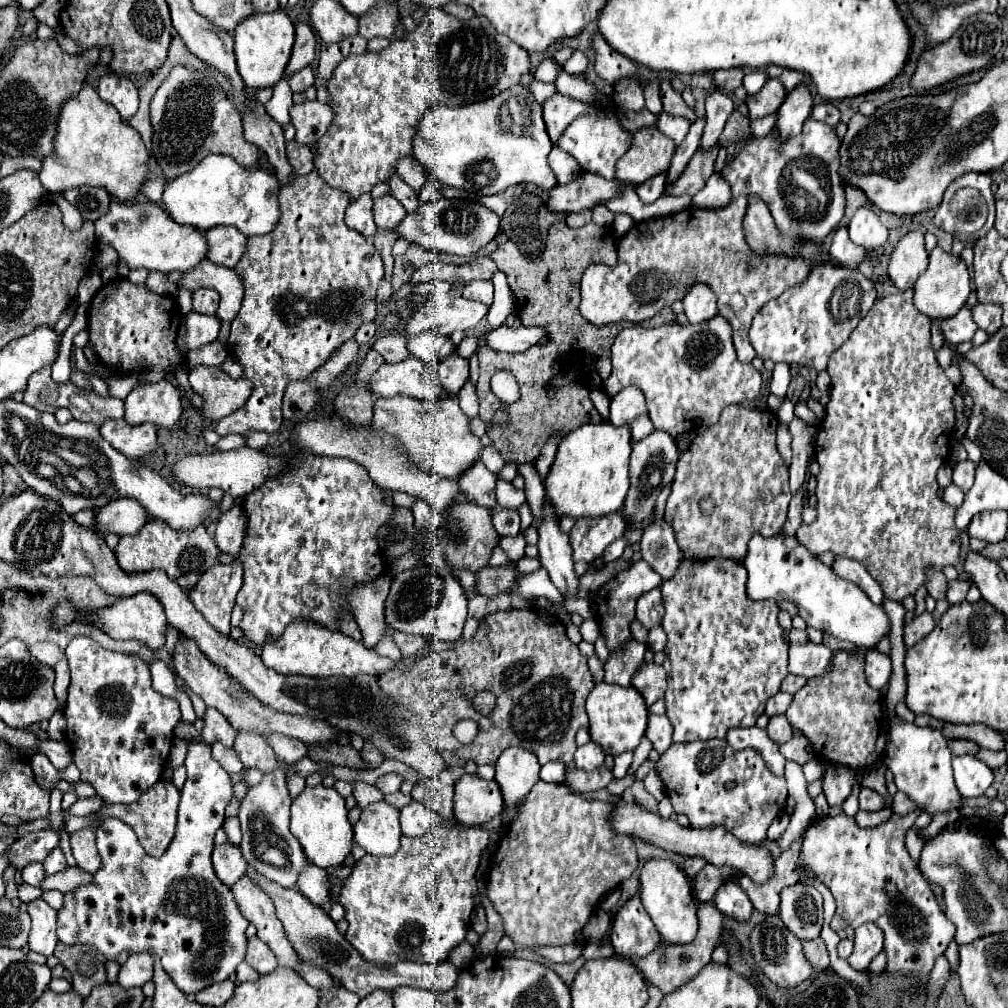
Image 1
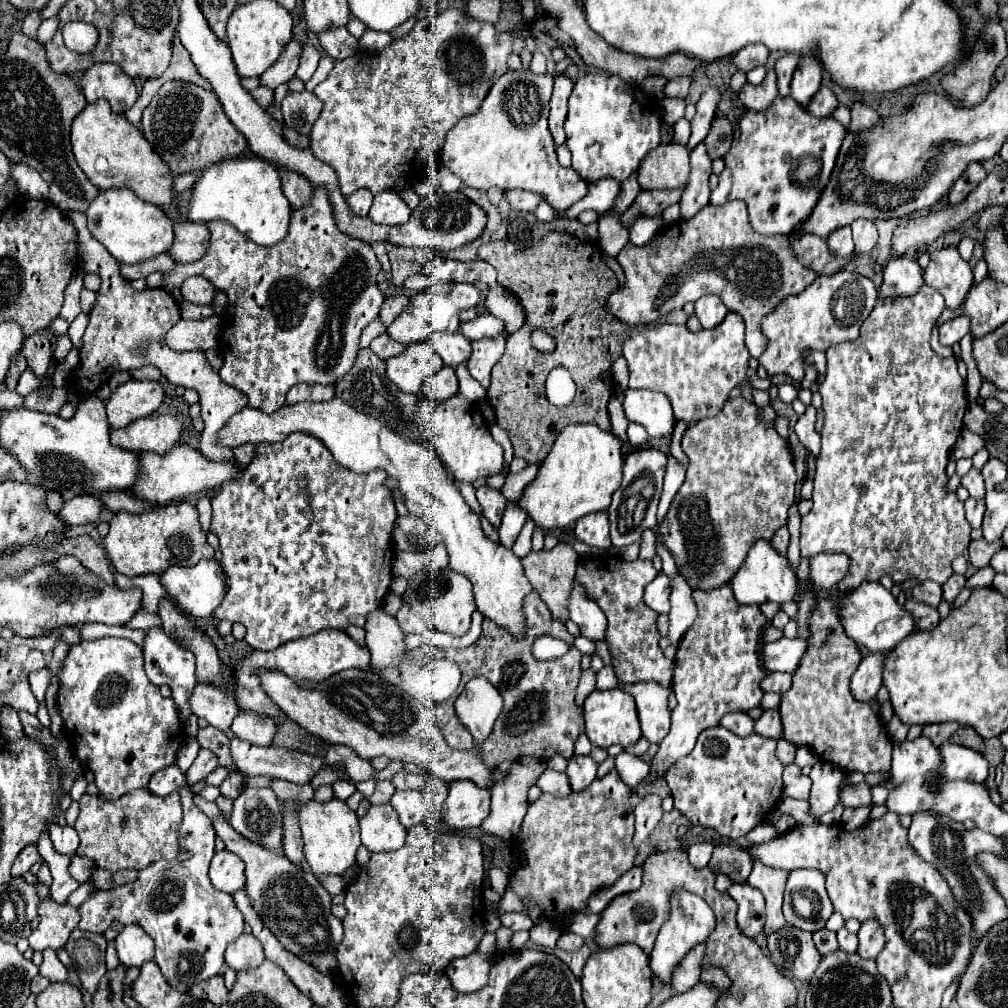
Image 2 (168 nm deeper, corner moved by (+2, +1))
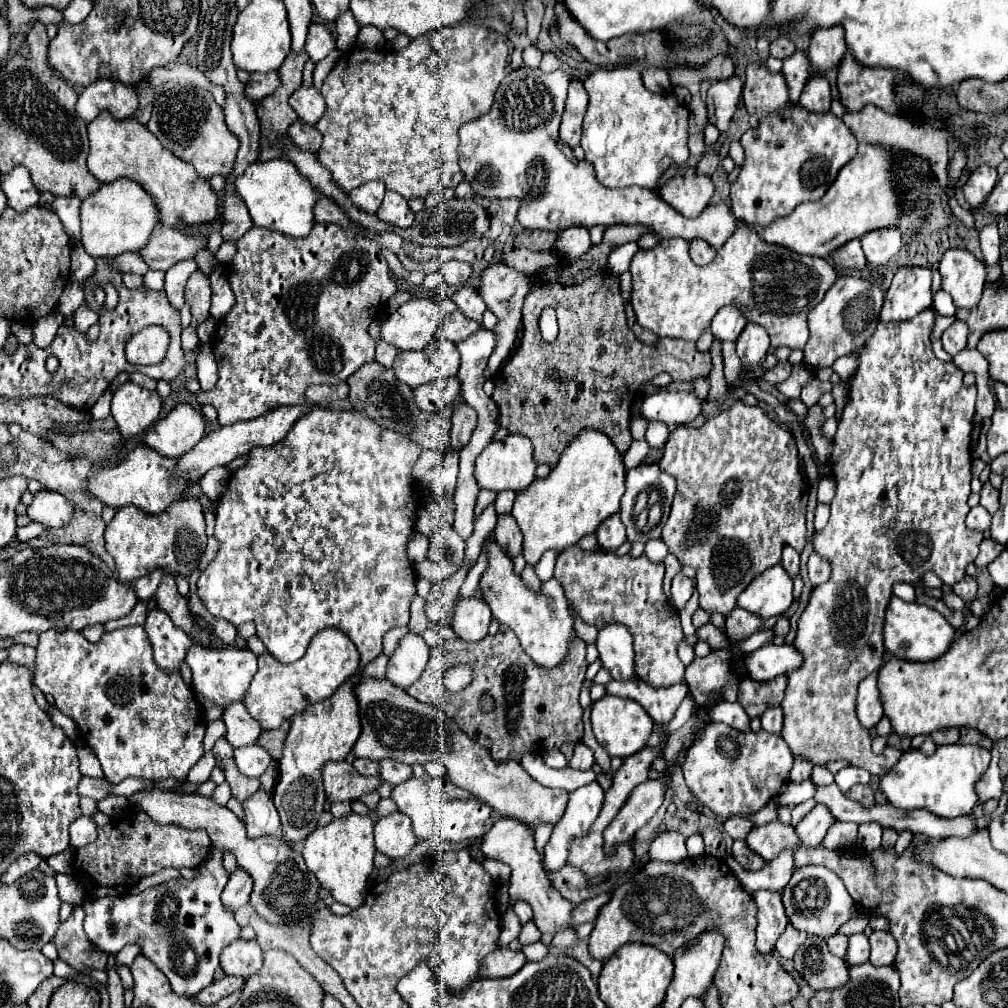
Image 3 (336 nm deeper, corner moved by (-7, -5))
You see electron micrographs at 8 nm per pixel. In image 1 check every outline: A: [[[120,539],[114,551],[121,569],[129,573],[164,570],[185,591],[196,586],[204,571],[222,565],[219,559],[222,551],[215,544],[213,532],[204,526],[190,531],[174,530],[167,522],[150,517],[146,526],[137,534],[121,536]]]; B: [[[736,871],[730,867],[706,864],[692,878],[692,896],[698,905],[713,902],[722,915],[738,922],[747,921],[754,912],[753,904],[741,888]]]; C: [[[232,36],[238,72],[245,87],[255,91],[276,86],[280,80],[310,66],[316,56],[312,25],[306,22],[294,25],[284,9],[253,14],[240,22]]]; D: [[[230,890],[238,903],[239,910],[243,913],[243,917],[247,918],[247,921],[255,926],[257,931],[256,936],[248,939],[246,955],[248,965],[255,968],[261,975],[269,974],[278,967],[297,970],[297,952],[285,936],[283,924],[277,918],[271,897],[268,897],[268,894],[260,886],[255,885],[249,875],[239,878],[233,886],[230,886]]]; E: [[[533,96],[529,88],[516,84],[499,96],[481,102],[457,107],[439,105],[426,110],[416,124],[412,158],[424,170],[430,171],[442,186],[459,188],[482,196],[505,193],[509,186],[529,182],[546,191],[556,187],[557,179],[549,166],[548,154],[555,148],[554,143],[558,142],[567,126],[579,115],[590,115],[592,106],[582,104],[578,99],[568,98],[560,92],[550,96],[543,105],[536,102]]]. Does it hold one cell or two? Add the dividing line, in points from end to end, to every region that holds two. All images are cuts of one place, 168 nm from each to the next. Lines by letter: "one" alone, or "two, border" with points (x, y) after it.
A: one
B: two, border (736, 880), (725, 881), (714, 892), (712, 901)
C: two, border (294, 25), (294, 41), (284, 71), (286, 76)
D: two, border (256, 934), (271, 948), (279, 966)
E: two, border (542, 105), (542, 120), (548, 138), (553, 143)

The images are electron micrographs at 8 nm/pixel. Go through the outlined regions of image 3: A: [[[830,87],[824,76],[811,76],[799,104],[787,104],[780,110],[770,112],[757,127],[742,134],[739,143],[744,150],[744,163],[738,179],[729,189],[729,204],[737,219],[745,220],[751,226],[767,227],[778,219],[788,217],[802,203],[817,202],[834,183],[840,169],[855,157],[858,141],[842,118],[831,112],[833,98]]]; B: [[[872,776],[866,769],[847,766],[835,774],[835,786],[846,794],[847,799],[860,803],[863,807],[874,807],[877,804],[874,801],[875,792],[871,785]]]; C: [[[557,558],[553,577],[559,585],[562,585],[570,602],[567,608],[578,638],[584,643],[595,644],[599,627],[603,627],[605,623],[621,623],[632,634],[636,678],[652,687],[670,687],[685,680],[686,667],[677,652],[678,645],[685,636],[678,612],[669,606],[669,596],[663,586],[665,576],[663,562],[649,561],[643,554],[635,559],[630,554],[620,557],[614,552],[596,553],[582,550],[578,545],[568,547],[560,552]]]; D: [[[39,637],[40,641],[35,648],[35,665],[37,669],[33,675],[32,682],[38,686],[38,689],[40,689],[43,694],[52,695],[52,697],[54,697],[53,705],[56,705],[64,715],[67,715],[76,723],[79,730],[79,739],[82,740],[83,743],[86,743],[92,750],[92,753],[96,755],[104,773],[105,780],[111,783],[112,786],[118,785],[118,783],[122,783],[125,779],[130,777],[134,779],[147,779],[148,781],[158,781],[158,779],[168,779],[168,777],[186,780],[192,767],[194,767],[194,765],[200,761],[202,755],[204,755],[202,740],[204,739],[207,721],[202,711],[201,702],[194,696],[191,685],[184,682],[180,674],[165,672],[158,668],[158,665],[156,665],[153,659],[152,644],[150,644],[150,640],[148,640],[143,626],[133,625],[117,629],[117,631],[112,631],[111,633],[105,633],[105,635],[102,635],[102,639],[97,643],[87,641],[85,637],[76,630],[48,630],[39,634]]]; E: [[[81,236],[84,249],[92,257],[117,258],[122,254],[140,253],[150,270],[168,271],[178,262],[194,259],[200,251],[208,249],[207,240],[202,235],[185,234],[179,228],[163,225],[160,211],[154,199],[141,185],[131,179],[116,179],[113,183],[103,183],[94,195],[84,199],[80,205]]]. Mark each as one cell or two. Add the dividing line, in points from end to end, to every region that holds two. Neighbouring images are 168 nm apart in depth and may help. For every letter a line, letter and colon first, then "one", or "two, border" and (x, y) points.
A: two, border (799, 104), (808, 110), (818, 113), (830, 111)
B: two, border (870, 784), (854, 784), (844, 793)
C: two, border (571, 603), (574, 611), (584, 621), (593, 624), (597, 628)
D: one
E: two, border (162, 224), (152, 232), (152, 236), (145, 247), (138, 252)

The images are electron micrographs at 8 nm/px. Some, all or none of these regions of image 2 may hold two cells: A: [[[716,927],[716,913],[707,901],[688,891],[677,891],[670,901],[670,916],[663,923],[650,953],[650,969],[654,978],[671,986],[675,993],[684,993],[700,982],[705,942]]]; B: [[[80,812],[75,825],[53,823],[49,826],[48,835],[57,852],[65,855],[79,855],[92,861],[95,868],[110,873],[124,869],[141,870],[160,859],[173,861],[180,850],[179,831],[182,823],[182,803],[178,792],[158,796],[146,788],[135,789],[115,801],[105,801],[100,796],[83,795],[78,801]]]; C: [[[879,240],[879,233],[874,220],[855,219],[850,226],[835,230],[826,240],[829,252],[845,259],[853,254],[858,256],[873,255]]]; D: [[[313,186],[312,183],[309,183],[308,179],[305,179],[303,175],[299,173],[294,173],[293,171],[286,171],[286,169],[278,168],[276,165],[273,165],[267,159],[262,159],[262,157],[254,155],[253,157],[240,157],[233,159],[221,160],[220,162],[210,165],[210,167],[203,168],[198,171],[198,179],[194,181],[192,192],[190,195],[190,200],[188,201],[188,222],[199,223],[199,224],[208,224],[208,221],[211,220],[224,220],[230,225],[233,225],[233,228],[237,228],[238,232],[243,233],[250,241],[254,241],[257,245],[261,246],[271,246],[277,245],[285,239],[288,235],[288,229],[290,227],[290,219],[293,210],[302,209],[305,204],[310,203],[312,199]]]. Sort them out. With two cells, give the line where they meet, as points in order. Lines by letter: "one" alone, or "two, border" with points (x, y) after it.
A: two, border (704, 944), (699, 943), (695, 945), (679, 962), (672, 972), (670, 985)
B: two, border (74, 825), (73, 827), (79, 838), (76, 852)
C: two, border (850, 225), (851, 239), (854, 253)
D: two, border (278, 168), (282, 191), (293, 209)

